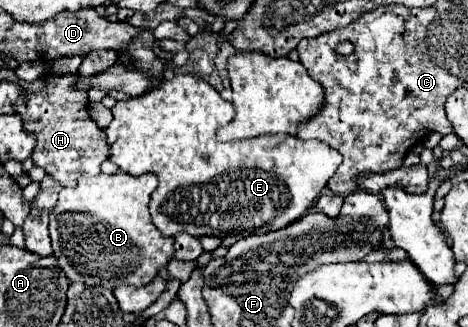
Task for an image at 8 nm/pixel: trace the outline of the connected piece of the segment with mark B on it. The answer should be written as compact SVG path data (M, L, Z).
M118 171L116 175L82 175L76 187L64 187L60 191L58 205L52 211L50 219L50 237L54 255L60 259L62 271L70 281L80 281L84 285L100 285L108 289L116 289L120 285L144 287L158 277L158 271L168 267L174 259L174 237L162 235L148 213L150 195L158 187L158 177L154 173L146 173L140 177L132 177L128 173Z

